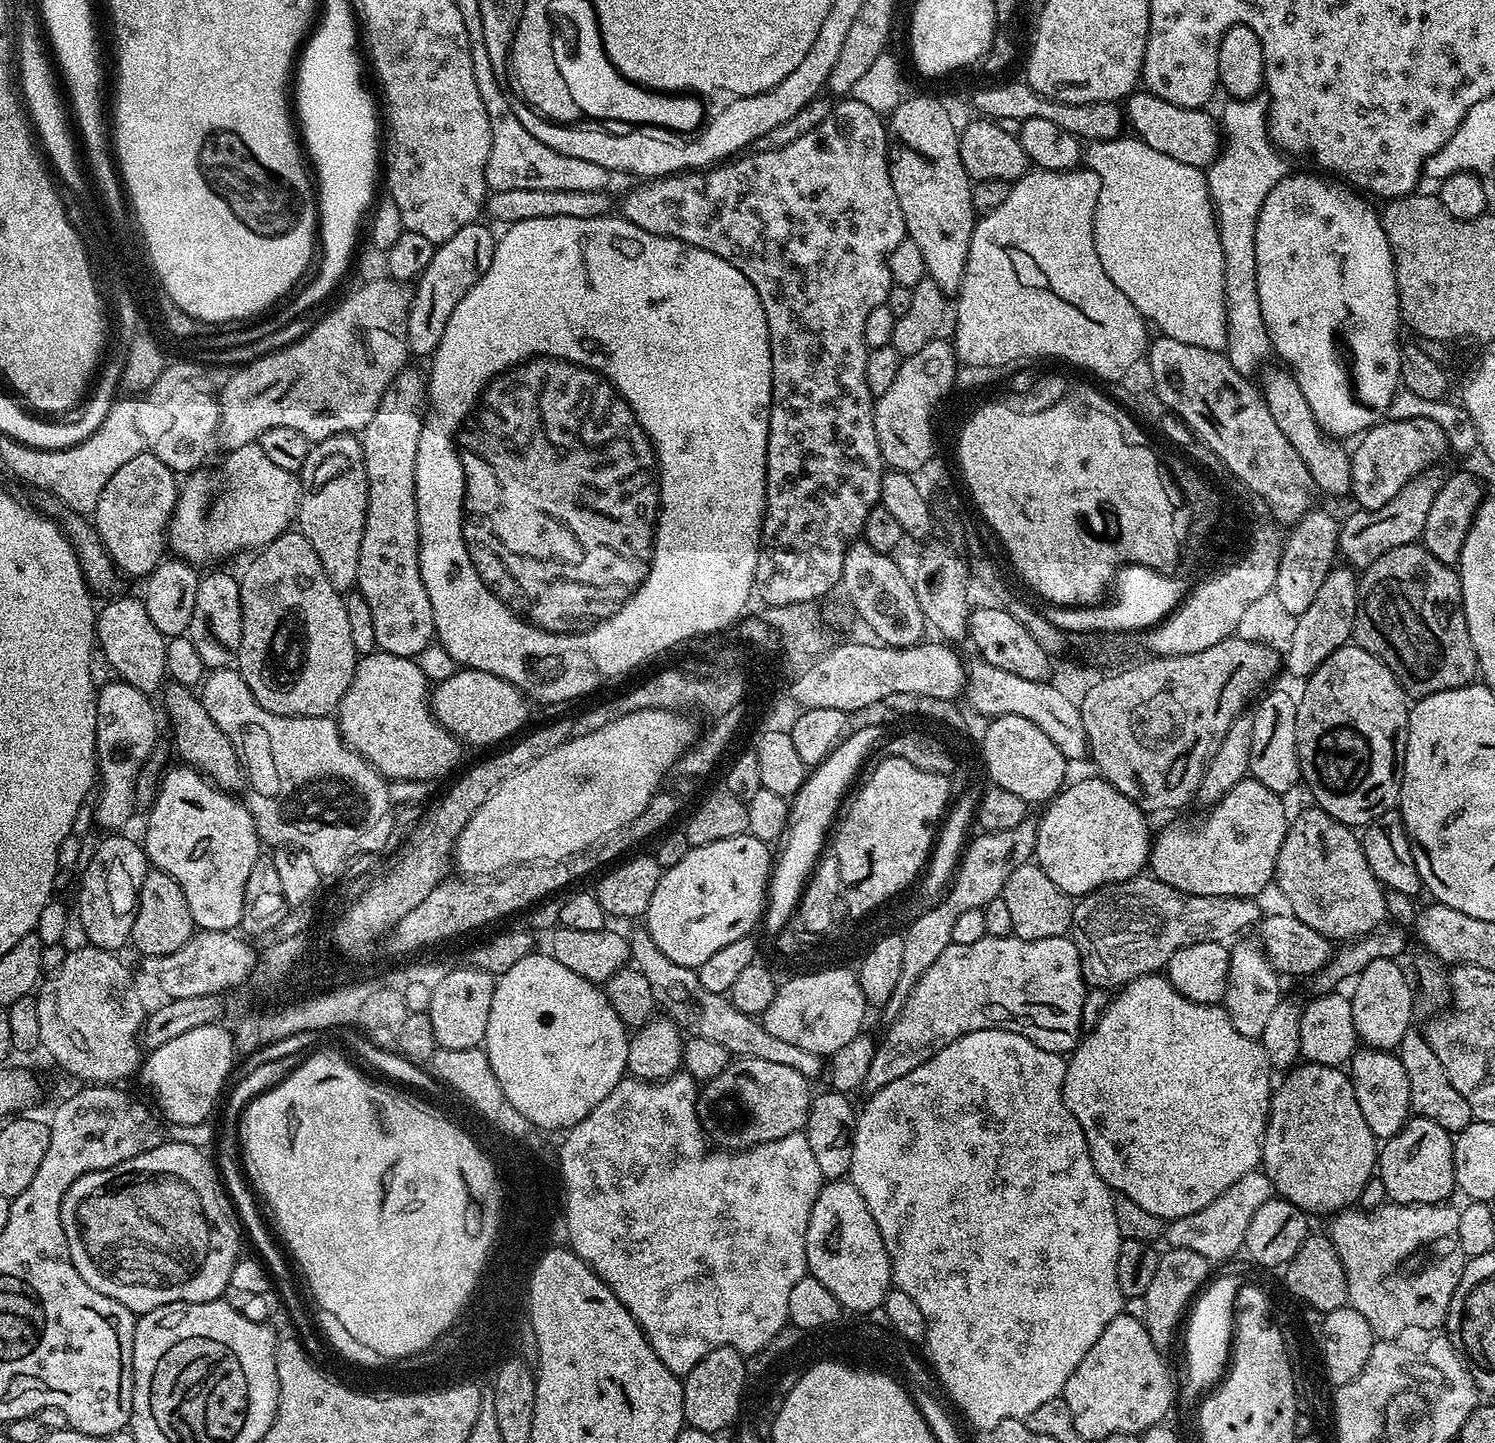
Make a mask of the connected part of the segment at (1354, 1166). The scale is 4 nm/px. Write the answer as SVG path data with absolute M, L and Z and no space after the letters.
M1300 1062L1285 1076L1288 1077L1284 1085L1281 1088L1279 1085L1273 1091L1272 1104L1268 1107L1262 1171L1268 1175L1273 1189L1283 1199L1298 1206L1306 1214L1335 1214L1351 1209L1359 1201L1366 1182L1373 1179L1378 1168L1378 1141L1370 1126L1366 1126L1366 1118L1362 1118L1351 1075L1343 1067L1331 1068L1325 1064Z

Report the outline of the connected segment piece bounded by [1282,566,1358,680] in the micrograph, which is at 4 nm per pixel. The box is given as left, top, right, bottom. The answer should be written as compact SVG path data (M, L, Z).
M1333 567L1327 574L1325 582L1322 582L1317 597L1311 602L1310 609L1297 617L1292 640L1284 652L1282 662L1285 671L1288 670L1301 680L1311 676L1330 654L1345 647L1352 637L1358 578L1353 569L1340 567Z

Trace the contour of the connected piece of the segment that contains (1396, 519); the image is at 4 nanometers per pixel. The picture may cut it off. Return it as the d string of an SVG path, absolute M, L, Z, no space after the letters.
M1436 470L1420 473L1402 488L1386 506L1371 510L1356 510L1339 525L1340 543L1338 552L1344 556L1353 569L1369 568L1379 556L1394 550L1398 546L1417 543L1423 537L1426 526L1426 514L1430 514L1430 506L1434 506L1434 498L1444 485L1445 477L1439 476Z

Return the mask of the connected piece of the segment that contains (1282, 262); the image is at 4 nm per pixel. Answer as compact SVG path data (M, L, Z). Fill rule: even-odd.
M1289 174L1278 181L1274 186L1274 190L1270 190L1270 194L1266 194L1266 202L1262 202L1262 210L1258 214L1258 222L1254 230L1254 258L1256 259L1256 277L1258 278L1258 302L1262 306L1262 318L1266 322L1268 337L1272 339L1275 355L1278 354L1285 360L1281 361L1283 361L1288 371L1291 372L1292 377L1298 382L1298 386L1302 386L1302 394L1306 396L1306 402L1309 403L1310 410L1314 412L1314 418L1318 422L1318 426L1324 433L1332 438L1344 438L1340 436L1353 436L1353 438L1356 438L1367 432L1369 428L1373 428L1376 424L1381 423L1381 421L1389 415L1388 407L1391 406L1392 399L1396 396L1396 388L1399 389L1401 387L1400 350L1402 347L1402 339L1400 340L1400 328L1402 329L1402 317L1400 315L1400 299L1398 298L1398 286L1396 285L1394 258L1390 250L1390 242L1386 238L1386 230L1384 229L1381 213L1377 211L1377 209L1375 212L1375 210L1363 200L1365 197L1361 195L1359 191L1353 190L1347 183L1337 182L1335 179L1332 180L1323 180L1320 176L1295 176L1295 174Z

